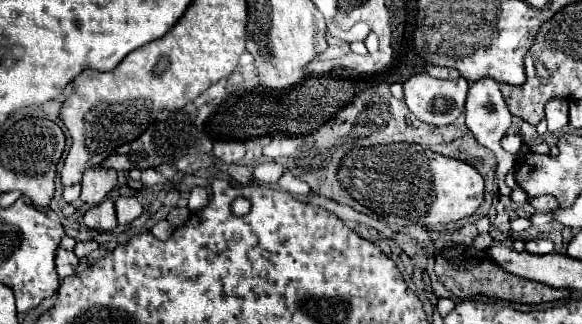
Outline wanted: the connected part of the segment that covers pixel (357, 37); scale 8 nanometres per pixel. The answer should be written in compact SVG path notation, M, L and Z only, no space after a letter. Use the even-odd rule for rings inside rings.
M355 24L351 30L344 32L343 39L351 43L354 41L364 41L370 32L367 24Z

